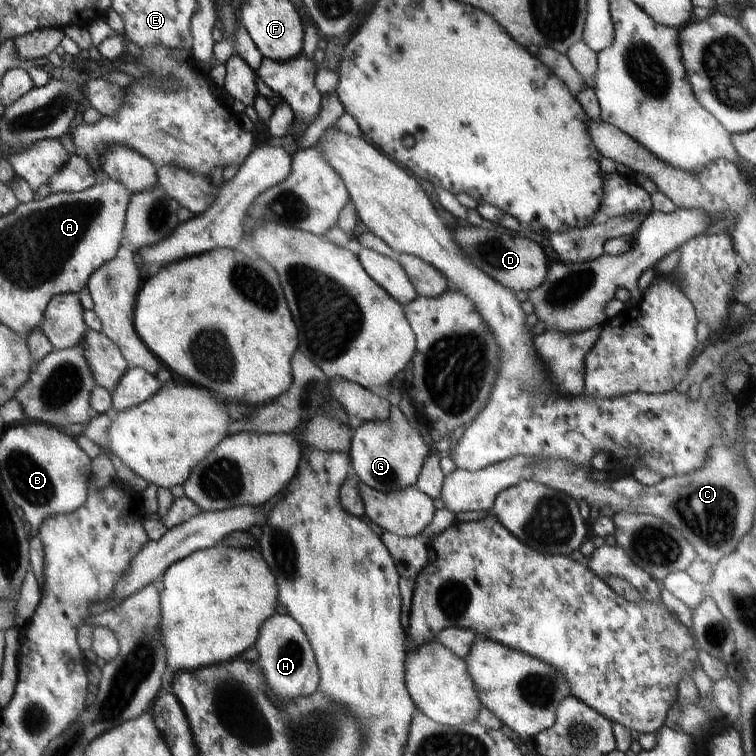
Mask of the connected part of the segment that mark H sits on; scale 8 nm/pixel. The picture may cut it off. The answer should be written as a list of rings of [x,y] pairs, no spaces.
[[[276,612],[263,622],[255,647],[259,654],[257,664],[280,700],[296,703],[297,698],[307,697],[319,690],[320,677],[315,652],[307,634],[295,618]]]

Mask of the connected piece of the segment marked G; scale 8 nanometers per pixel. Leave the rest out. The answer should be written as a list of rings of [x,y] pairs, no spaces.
[[[392,406],[388,420],[363,422],[352,430],[349,460],[360,482],[383,493],[393,493],[414,487],[426,457],[433,447],[426,444],[420,431],[412,426],[406,416]]]

